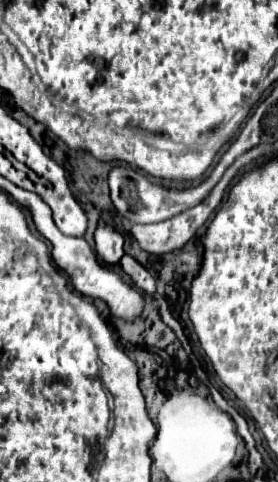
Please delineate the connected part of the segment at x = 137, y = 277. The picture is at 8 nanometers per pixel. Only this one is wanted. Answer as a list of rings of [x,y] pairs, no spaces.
[[[124,254],[124,256],[120,258],[120,266],[122,266],[122,270],[132,278],[132,282],[136,284],[136,288],[140,288],[140,290],[146,292],[146,294],[154,294],[156,280],[152,278],[152,274],[150,274],[136,258],[132,258],[130,254]]]

